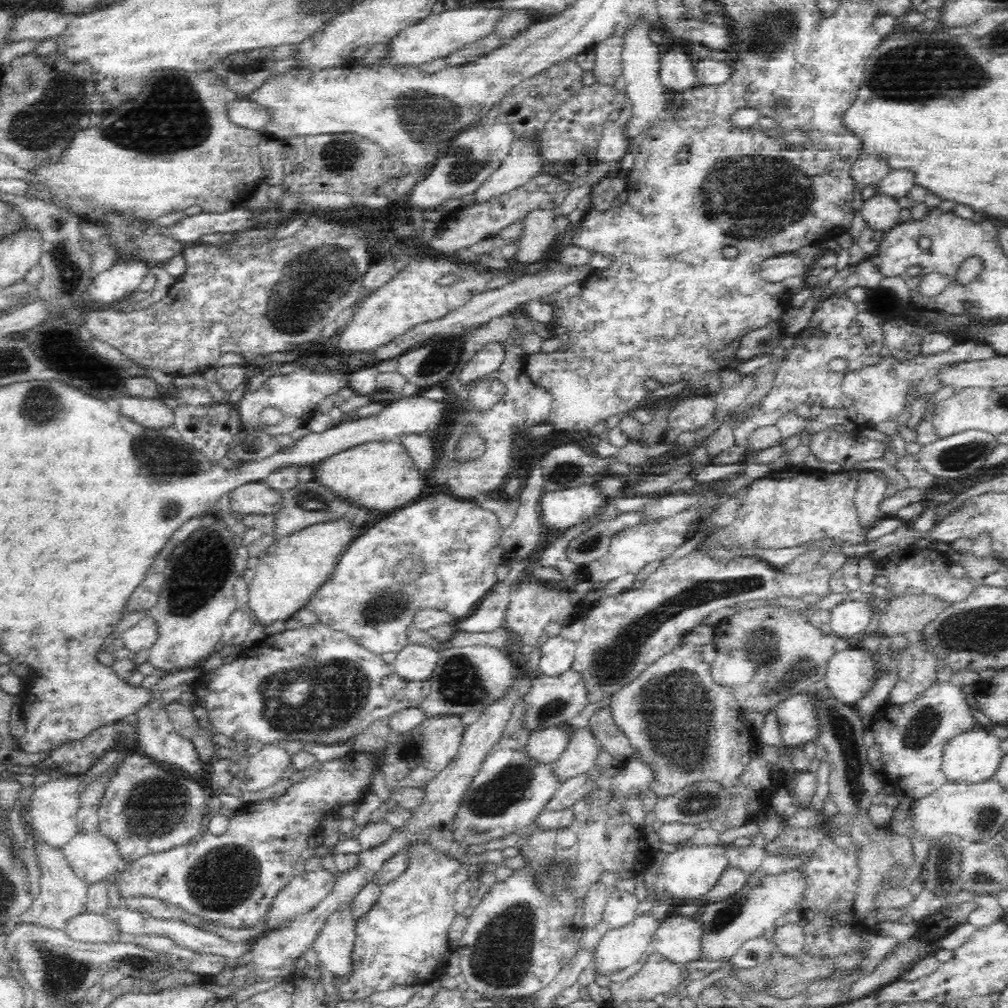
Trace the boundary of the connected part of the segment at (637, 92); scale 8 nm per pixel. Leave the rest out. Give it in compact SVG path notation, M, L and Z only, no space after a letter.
M634 30L625 37L624 42L624 76L626 81L626 93L631 98L631 103L634 108L634 114L628 120L626 128L623 126L623 132L626 132L626 138L635 138L640 132L640 128L646 132L648 122L652 116L662 116L662 106L667 104L669 100L669 92L659 84L658 70L660 58L663 55L663 50L660 46L655 45L648 36L647 30Z

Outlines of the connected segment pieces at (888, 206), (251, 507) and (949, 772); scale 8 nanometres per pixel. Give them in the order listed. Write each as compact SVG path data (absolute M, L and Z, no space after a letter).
M875 194L861 204L860 214L865 223L860 229L881 233L888 232L900 223L898 220L899 212L900 207L897 201Z
M262 480L251 481L230 492L232 509L260 516L274 515L280 511L280 491L268 487Z
M981 724L964 728L962 732L950 736L944 743L940 754L941 770L950 780L980 781L993 776L997 772L1005 746L990 728Z

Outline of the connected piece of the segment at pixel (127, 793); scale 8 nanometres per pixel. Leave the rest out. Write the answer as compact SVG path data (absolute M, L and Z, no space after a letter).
M144 754L132 755L125 765L117 767L117 770L118 774L114 776L102 797L98 825L102 832L118 843L127 862L149 852L160 852L182 844L198 832L202 816L209 811L205 805L209 791L192 781L190 775L183 776L174 770L168 770Z

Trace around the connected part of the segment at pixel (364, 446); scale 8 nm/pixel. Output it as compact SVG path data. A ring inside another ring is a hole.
M366 440L340 452L334 452L322 460L315 461L306 469L306 475L327 486L340 498L354 500L356 504L370 508L396 508L410 502L422 490L424 480L420 478L414 462L396 440Z

